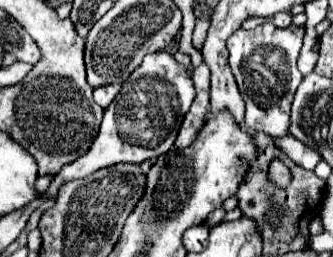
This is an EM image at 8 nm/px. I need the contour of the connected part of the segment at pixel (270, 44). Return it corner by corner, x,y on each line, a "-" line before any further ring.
271,22
257,26
255,30
239,28
227,42
229,64
241,96
247,104
245,126
251,130
265,132
269,136
281,138
289,134
289,110
293,102
293,94
301,84
303,76
297,70
297,56
303,44
303,26
287,26
277,28

